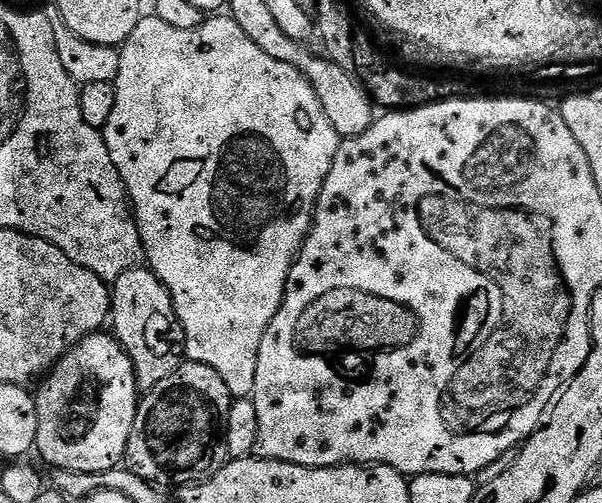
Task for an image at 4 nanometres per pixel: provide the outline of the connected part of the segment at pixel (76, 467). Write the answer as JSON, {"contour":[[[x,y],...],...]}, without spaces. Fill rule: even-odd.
{"contour":[[[111,333],[86,335],[73,349],[66,351],[58,363],[42,380],[35,395],[37,405],[37,437],[34,450],[55,471],[77,473],[101,473],[124,462],[129,433],[133,433],[133,421],[137,417],[141,392],[129,353]]]}

